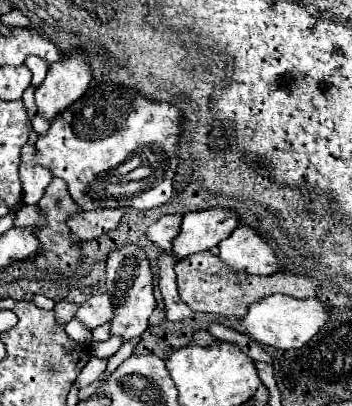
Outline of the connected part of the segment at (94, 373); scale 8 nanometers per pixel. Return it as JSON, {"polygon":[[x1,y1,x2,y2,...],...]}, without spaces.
{"polygon":[[91,358,89,364,87,364,87,368,77,378,77,386,79,388,85,388,91,382,95,382,105,372,105,366,107,366,107,358]]}

